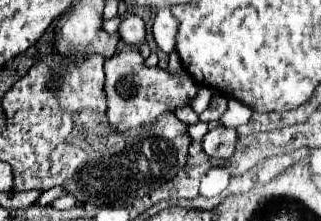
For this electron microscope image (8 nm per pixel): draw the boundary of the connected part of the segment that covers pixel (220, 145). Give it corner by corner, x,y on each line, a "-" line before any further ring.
211,128
203,138
203,152
215,160
229,160
237,146
237,132
233,128

